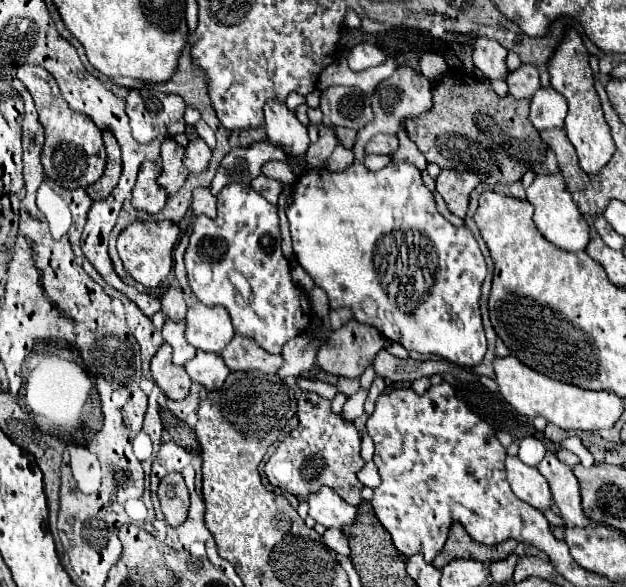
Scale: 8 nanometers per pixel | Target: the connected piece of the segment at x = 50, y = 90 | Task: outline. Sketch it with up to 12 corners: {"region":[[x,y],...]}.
{"region":[[18,68],[46,132],[42,166],[68,190],[106,166],[102,132],[70,110],[54,76]]}

